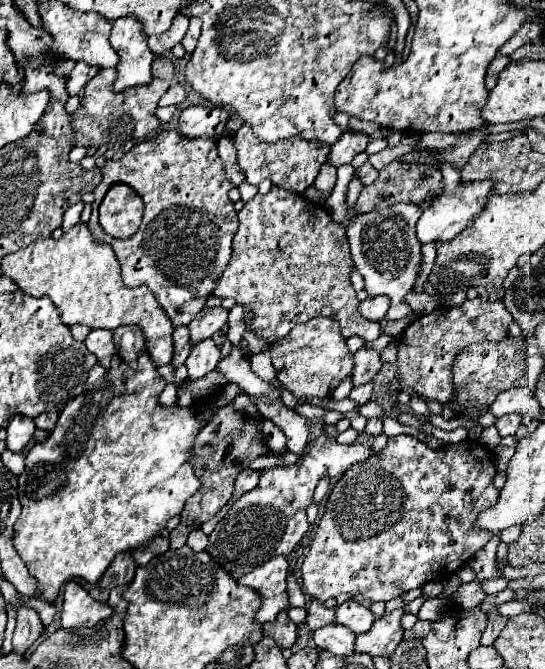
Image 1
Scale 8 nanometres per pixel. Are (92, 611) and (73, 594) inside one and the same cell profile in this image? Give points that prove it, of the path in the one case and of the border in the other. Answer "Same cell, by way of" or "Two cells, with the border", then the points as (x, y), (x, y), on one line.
Same cell, by way of (78, 608)

